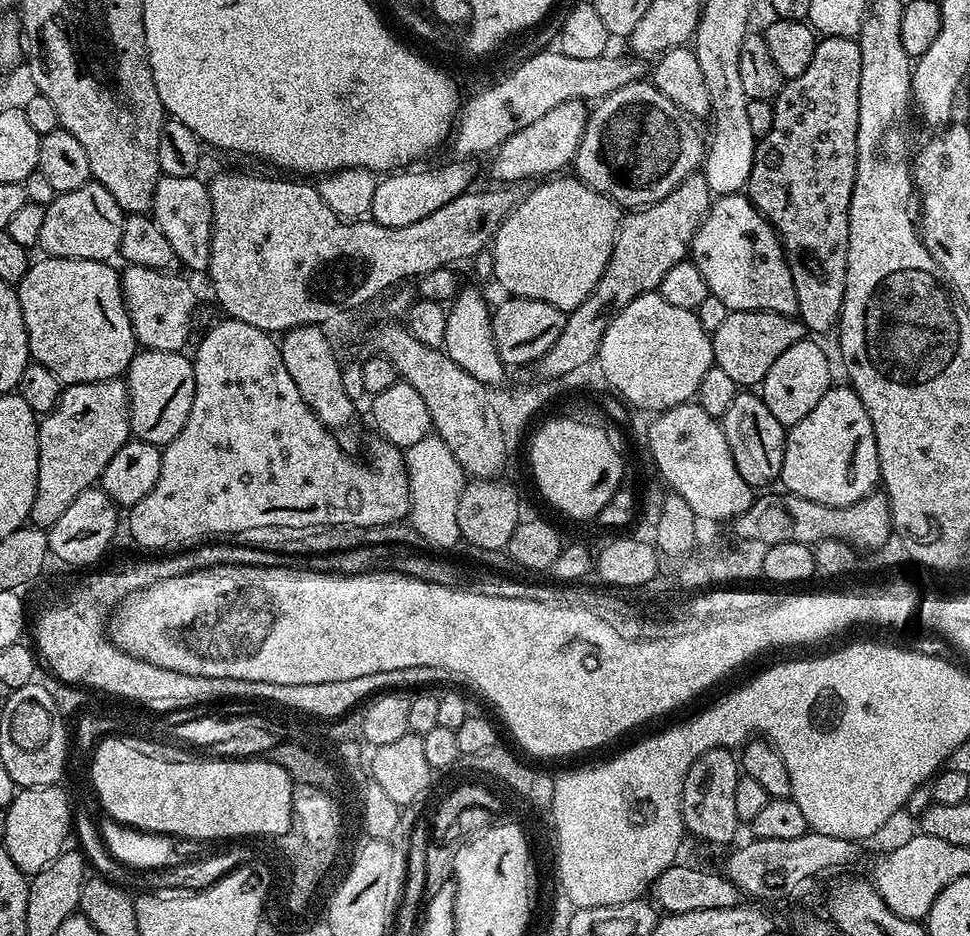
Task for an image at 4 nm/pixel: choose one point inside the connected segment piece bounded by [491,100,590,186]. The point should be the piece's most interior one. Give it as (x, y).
(544, 148)

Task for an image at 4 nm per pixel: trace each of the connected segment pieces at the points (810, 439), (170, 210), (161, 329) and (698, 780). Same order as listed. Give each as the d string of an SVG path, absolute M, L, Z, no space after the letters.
M829 386L826 394L822 394L818 406L814 406L814 410L810 410L810 414L802 418L802 422L787 429L779 479L779 483L794 495L810 498L831 508L850 506L863 496L873 495L875 488L872 487L880 484L878 442L874 438L874 426L870 422L870 414L866 414L862 398L858 398L858 394L851 386L836 387Z
M161 175L154 186L151 219L155 220L160 233L170 242L173 257L181 260L188 268L200 274L207 273L210 262L210 242L212 241L212 207L208 185L199 175L174 178Z
M128 264L122 272L124 305L141 349L184 352L192 332L192 315L196 312L196 292L188 280L175 276L172 270Z
M725 747L711 748L692 763L684 779L684 802L680 812L684 816L685 829L708 844L730 843L736 836L736 827L742 824L738 810L734 810L734 790L738 790L742 769L737 757L732 755Z

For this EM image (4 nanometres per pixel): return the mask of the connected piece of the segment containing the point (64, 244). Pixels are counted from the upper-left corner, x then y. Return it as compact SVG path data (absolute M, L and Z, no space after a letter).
M89 182L78 186L78 190L61 192L45 207L42 218L42 234L40 235L39 247L50 256L58 258L74 258L75 260L102 260L111 261L120 251L122 242L122 230L124 229L125 213L118 206L114 194L106 190L106 186Z

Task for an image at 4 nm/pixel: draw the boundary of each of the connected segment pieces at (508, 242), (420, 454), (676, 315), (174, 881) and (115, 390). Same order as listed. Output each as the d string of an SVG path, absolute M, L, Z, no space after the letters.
M568 174L545 179L536 186L500 223L496 238L490 245L492 272L497 282L505 288L505 293L550 302L550 306L558 306L567 314L591 294L594 286L598 286L606 270L606 262L610 262L610 254L614 250L622 212L608 196L603 196Z
M429 434L425 440L410 446L406 450L408 477L410 478L410 498L412 511L410 523L418 530L425 545L436 548L452 548L460 540L458 530L458 498L466 483L466 473L454 454L442 442L439 436Z
M659 291L647 292L619 309L602 334L598 365L613 393L633 409L668 412L695 397L706 370L714 367L712 338L695 312L666 302Z
M80 811L75 813L74 836L75 839L77 836L79 842L77 845L79 849L84 853L87 863L97 875L101 875L105 880L126 890L133 890L132 888L136 888L135 891L138 892L145 890L156 891L158 889L196 891L207 885L213 884L216 880L220 880L225 873L231 872L235 867L239 867L242 864L242 856L244 856L237 848L234 848L214 858L195 860L193 863L180 864L176 868L163 869L162 871L146 870L141 872L113 858L107 846L105 846L104 837L100 833L97 821L95 819L92 820L88 813Z
M123 379L69 384L56 405L39 421L38 490L34 494L31 523L49 529L62 518L70 502L99 481L106 465L130 438L128 386Z

